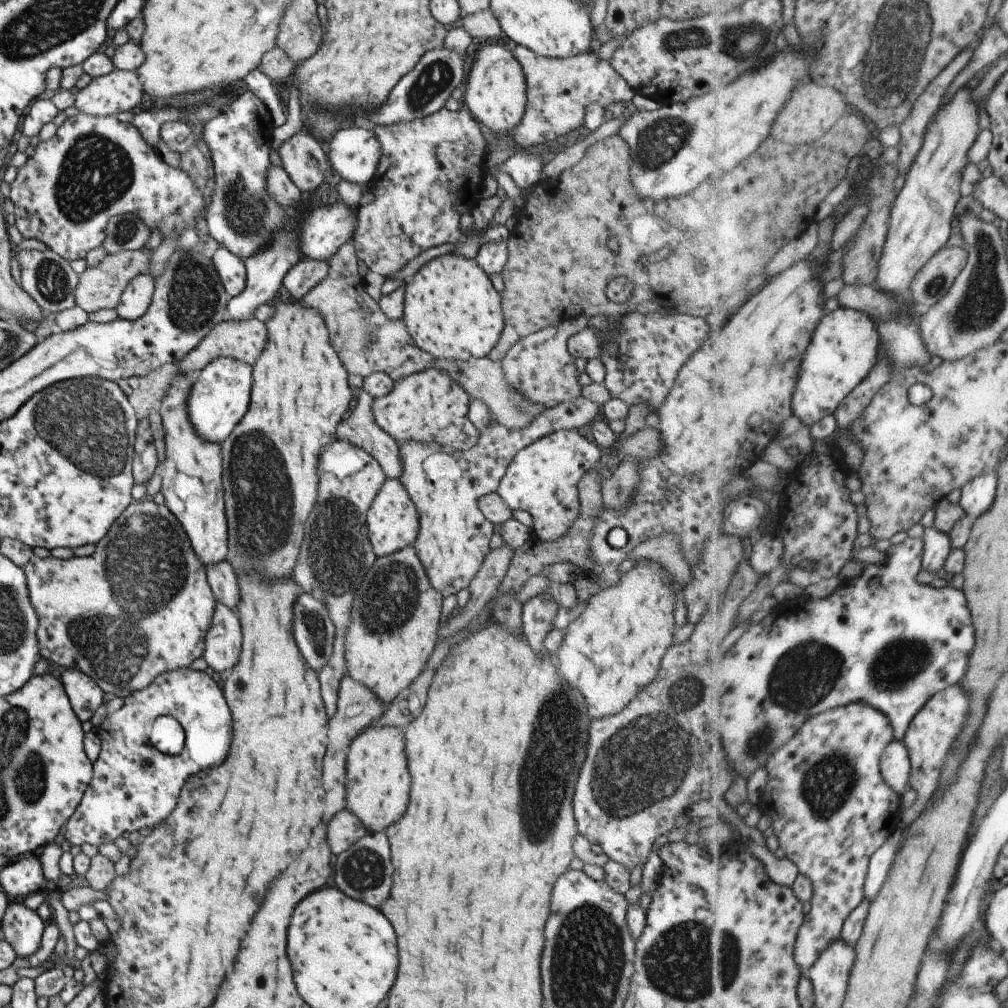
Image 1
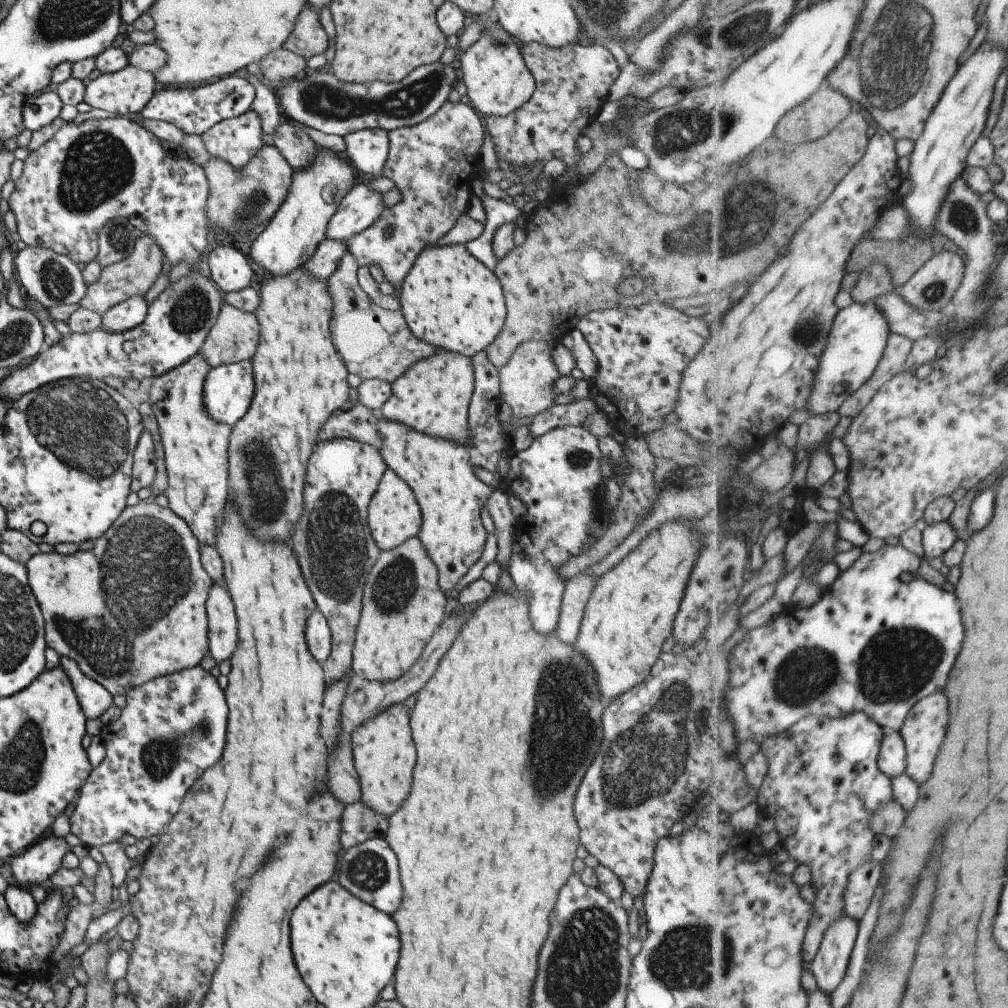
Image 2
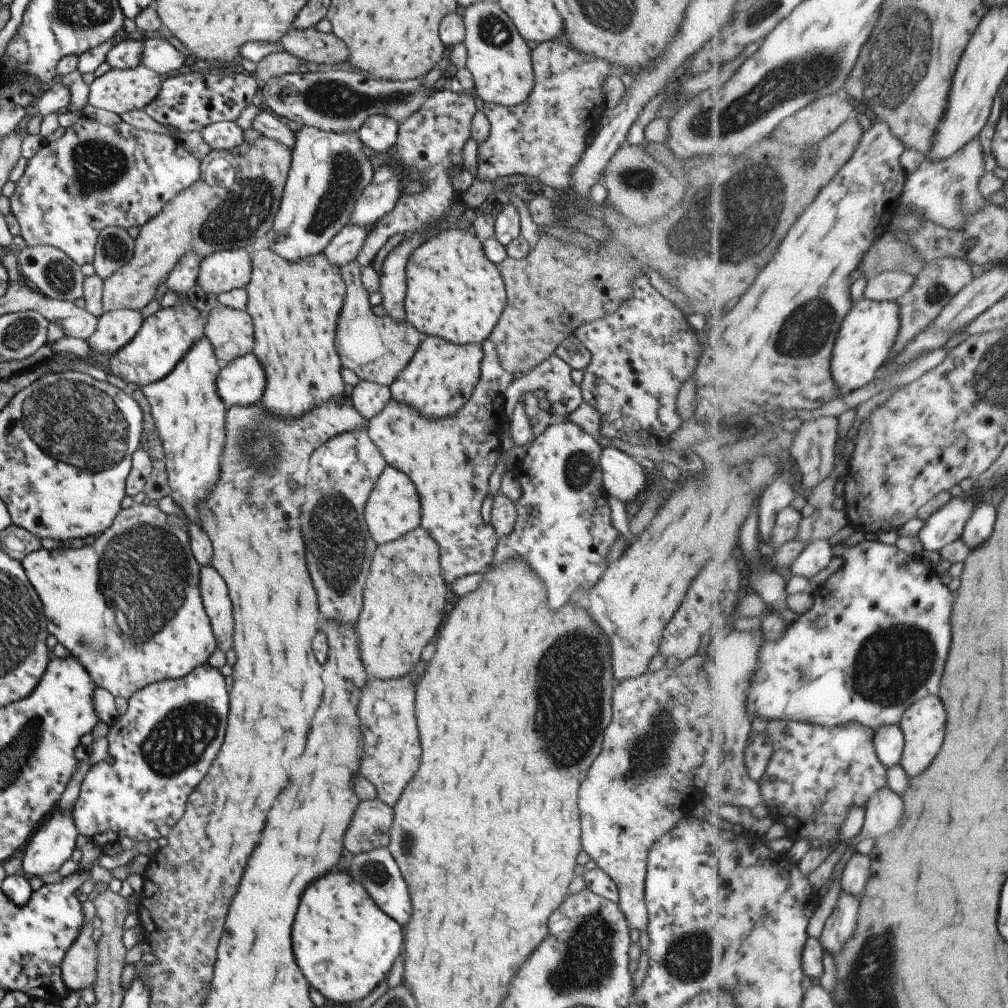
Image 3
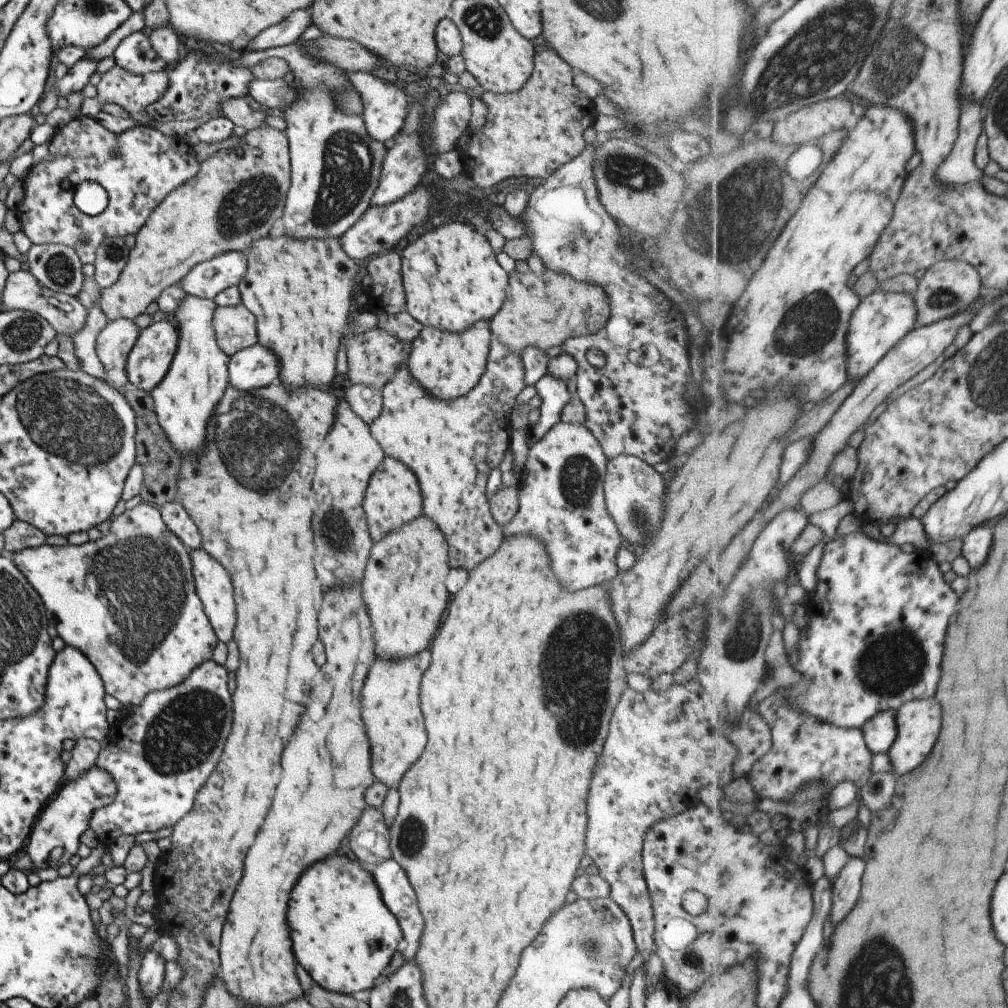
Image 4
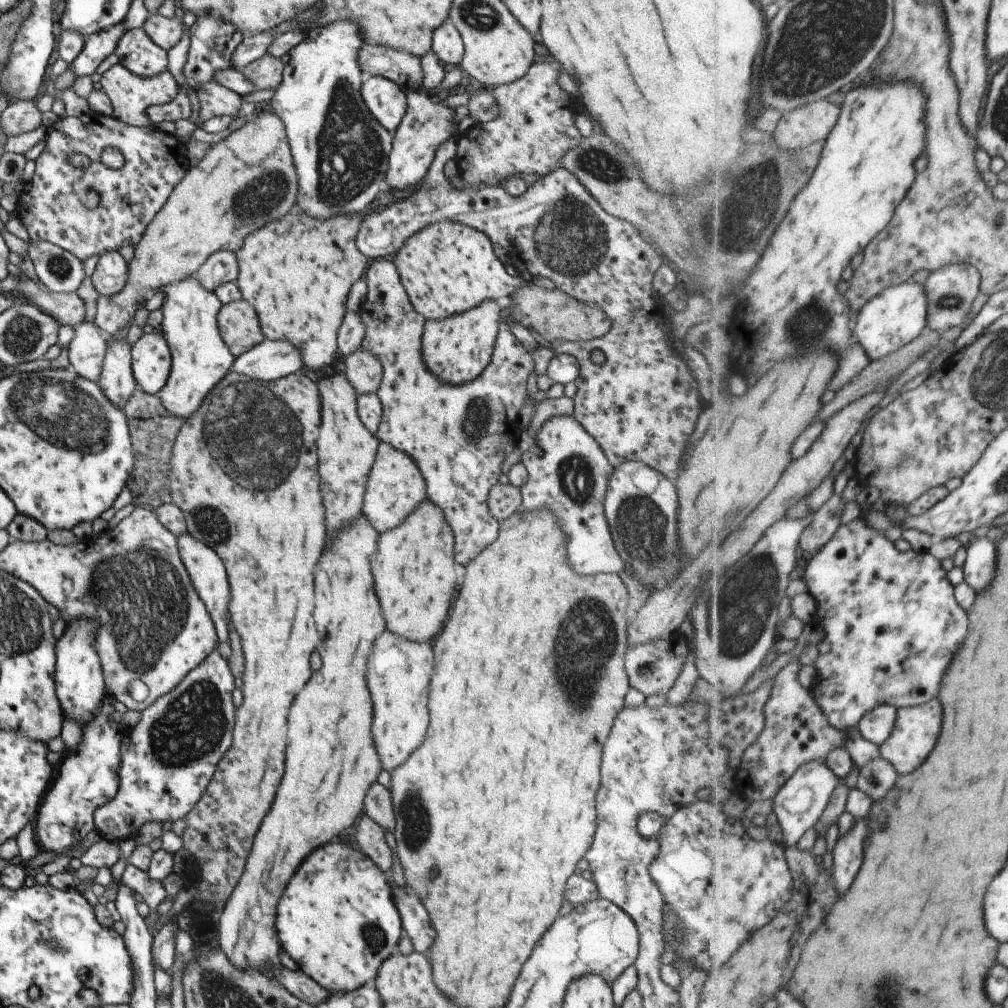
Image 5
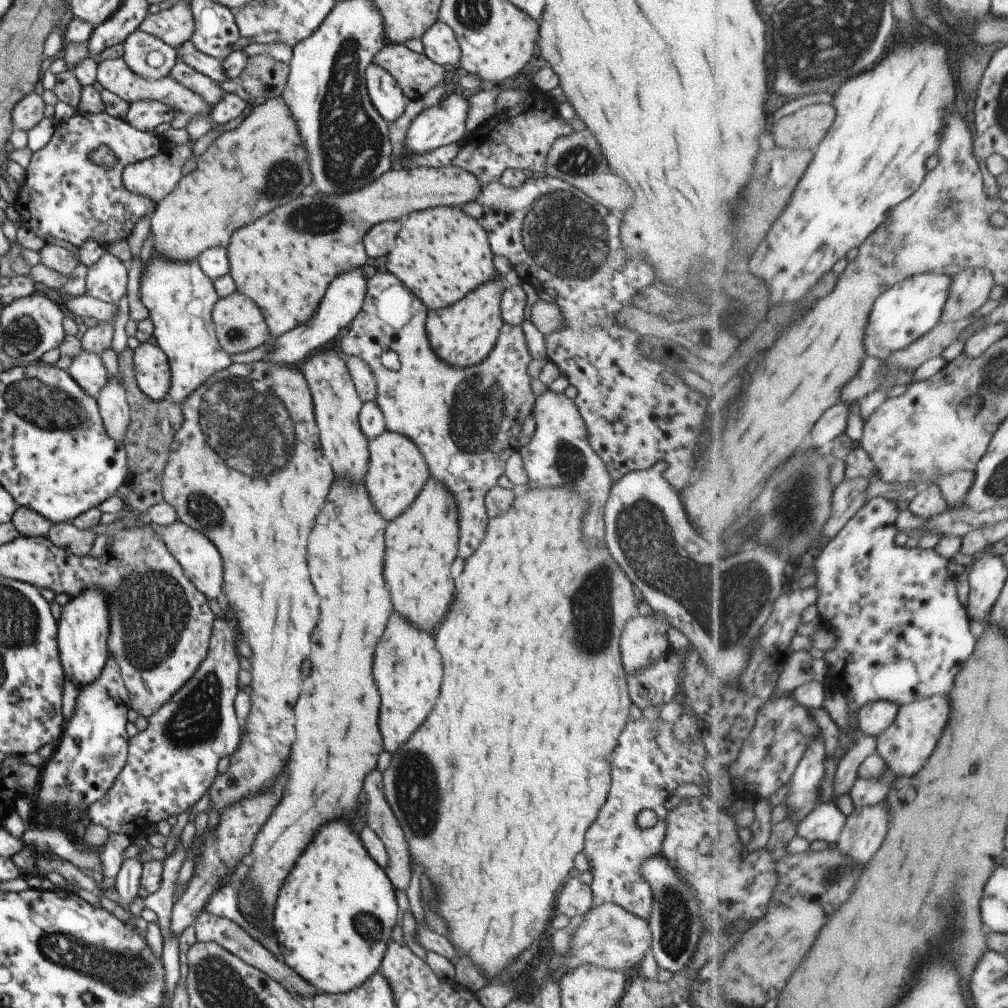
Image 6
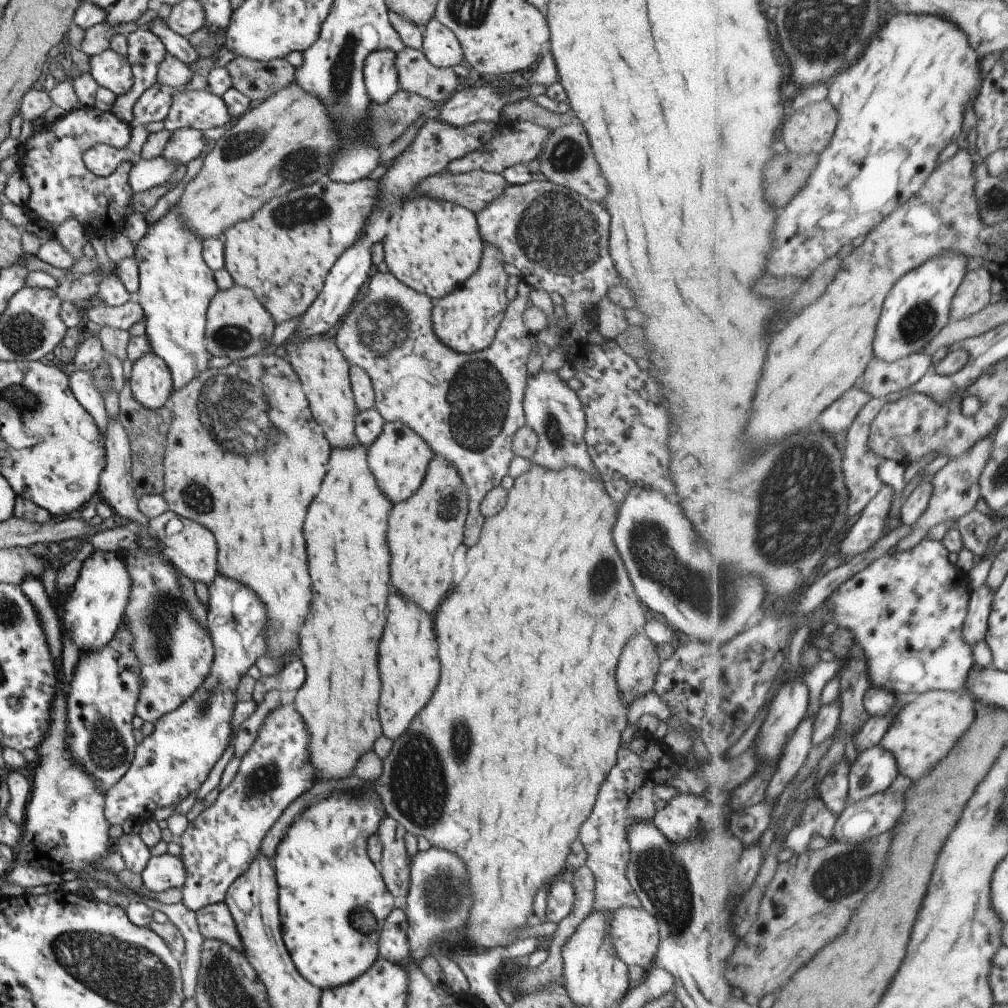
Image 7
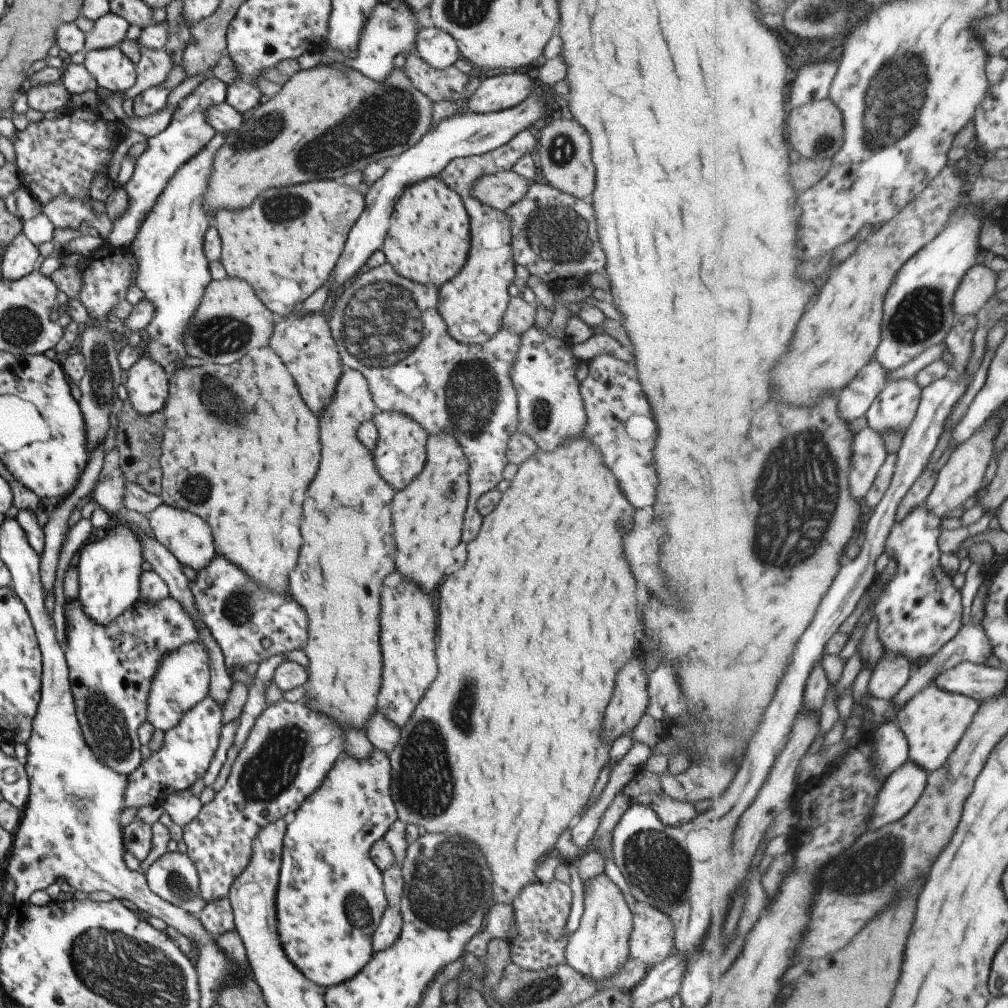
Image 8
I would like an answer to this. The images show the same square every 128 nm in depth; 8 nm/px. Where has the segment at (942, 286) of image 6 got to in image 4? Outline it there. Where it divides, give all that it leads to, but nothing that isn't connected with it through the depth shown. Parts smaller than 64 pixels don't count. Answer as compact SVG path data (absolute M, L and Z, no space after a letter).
M876 290L863 299L852 316L848 345L850 375L854 382L862 382L900 342L918 327L920 308L912 294Z

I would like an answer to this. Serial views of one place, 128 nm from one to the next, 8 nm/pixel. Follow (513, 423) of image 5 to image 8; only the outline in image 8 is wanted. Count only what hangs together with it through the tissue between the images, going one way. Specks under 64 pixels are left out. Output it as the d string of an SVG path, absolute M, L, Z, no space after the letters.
M388 262L376 268L365 268L353 279L354 282L336 296L328 318L343 368L357 370L366 378L377 411L394 410L406 414L428 434L448 432L462 446L469 464L469 501L462 540L470 542L476 538L483 521L476 510L476 502L482 494L494 490L503 478L504 468L509 463L506 448L518 428L518 398L512 386L512 364L520 348L520 335L501 328L484 344L466 345L454 340L438 312L438 286L412 282L400 276Z

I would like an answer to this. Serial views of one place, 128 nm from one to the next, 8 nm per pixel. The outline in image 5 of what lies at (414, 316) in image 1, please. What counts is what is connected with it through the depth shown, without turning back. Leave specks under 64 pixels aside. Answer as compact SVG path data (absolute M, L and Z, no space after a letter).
M442 220L424 226L420 232L416 232L404 242L404 246L394 254L392 260L398 271L400 280L408 293L410 302L418 314L422 314L425 320L444 320L454 314L462 314L464 310L476 308L484 300L496 300L504 302L516 290L520 290L526 284L521 275L508 274L505 261L501 261L494 252L491 240L480 230L470 228L460 222Z

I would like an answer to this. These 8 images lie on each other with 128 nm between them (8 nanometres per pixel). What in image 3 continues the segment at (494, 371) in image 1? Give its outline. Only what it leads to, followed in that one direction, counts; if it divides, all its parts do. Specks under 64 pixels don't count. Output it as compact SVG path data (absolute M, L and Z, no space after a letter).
M357 260L340 266L340 274L346 284L346 298L336 326L335 346L344 368L350 368L361 381L390 386L412 360L427 334L418 332L408 321L394 322L390 316L374 314L369 293L360 281L361 268Z

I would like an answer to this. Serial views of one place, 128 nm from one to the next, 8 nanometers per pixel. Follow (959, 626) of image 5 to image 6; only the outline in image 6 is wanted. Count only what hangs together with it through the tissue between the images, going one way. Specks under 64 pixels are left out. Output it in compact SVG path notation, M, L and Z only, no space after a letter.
M893 494L874 497L860 512L854 520L850 521L850 524L846 528L842 529L842 532L835 536L831 540L827 540L825 549L821 554L815 558L815 567L812 570L818 572L818 610L822 614L822 617L829 619L832 627L839 634L840 640L838 640L838 646L834 650L830 650L825 654L825 659L828 660L830 667L832 668L831 674L844 674L848 664L862 664L866 662L866 666L870 666L872 670L870 672L876 672L874 678L866 678L866 682L860 684L860 692L858 694L850 694L850 711L860 712L862 708L870 702L878 700L892 700L904 705L918 702L920 699L934 696L934 694L946 694L954 688L954 680L956 676L960 674L962 666L968 662L968 658L974 654L976 646L978 646L978 640L976 636L972 634L972 624L969 610L966 610L966 606L960 602L960 596L958 596L958 576L950 574L950 560L944 555L940 554L937 549L927 549L922 546L917 546L913 549L898 546L896 544L896 534L898 534L898 528L896 528L896 520L901 515L901 511L898 510L898 502L893 499Z

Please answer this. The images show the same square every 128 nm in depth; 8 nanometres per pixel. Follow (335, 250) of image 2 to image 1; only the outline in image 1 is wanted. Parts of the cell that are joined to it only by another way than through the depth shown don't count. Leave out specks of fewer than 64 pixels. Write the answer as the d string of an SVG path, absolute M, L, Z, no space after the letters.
M301 258L301 261L288 270L284 276L282 286L290 294L293 300L301 300L319 282L328 276L330 260L312 260L312 258Z

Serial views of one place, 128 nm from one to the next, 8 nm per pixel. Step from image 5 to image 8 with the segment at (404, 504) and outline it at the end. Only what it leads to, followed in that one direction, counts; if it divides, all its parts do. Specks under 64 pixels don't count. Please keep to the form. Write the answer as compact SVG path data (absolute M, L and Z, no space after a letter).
M394 410L392 412L377 411L372 419L378 429L378 440L373 452L376 470L395 491L402 490L422 472L426 464L428 432L410 416L394 412Z

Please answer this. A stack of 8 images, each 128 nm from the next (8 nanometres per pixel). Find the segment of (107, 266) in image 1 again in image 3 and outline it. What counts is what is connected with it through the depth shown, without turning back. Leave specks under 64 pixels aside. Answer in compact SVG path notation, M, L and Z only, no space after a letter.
M261 136L250 144L244 142L232 151L211 150L206 158L201 160L201 174L198 181L190 188L182 190L178 196L174 196L167 206L160 210L150 222L144 224L135 238L135 250L133 258L128 264L124 264L120 270L116 270L110 278L103 280L102 306L104 311L137 310L142 308L154 298L158 286L166 284L176 262L186 252L196 252L200 256L207 257L212 252L226 250L226 248L242 248L254 244L258 238L264 238L272 230L274 217L278 212L283 190L287 181L291 166L291 149L282 142L276 142L272 138Z

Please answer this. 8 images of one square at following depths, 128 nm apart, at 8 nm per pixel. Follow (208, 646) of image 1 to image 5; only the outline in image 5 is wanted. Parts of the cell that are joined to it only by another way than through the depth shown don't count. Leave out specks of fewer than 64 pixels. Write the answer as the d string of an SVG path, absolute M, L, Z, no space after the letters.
M188 532L186 534L180 534L177 537L177 541L180 560L184 563L190 580L198 596L200 596L200 600L208 608L208 614L210 614L210 618L214 622L214 628L216 628L219 642L229 644L228 632L230 632L230 624L228 624L228 602L230 602L230 586L228 586L228 576L226 576L226 570L224 570L222 560L218 558L218 554L210 546L204 544L204 542L200 542L200 540L196 540Z

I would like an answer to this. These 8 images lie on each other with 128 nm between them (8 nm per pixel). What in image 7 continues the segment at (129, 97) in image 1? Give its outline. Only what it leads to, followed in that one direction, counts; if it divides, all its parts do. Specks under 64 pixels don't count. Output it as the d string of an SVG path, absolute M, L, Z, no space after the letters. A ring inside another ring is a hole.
M106 49L97 55L88 55L88 72L98 86L108 88L117 97L127 94L134 84L133 72L127 57ZM178 90L172 96L168 116L163 122L164 128L168 131L182 128L208 130L222 127L231 119L232 116L228 114L222 97L214 96L205 90L186 92Z

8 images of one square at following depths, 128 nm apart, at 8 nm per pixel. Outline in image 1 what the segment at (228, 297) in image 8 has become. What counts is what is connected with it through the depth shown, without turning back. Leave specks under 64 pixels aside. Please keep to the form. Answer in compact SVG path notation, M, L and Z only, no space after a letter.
M248 318L248 320L234 322L234 320L226 319L220 322L218 326L215 326L214 330L204 336L202 342L200 342L192 352L186 354L186 356L178 362L177 370L186 373L194 372L194 370L202 370L202 368L206 368L212 360L226 357L244 361L250 366L253 366L254 362L256 362L260 354L262 354L264 348L266 348L267 340L268 330L266 330L266 325L261 320Z

